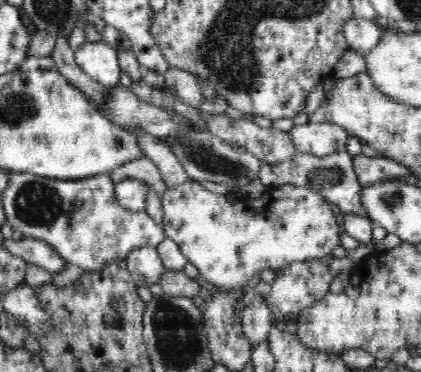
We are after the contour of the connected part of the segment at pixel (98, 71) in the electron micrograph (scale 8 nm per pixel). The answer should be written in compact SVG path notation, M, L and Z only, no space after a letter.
M105 41L84 42L75 51L76 64L94 80L108 87L120 83L121 68L117 51Z

